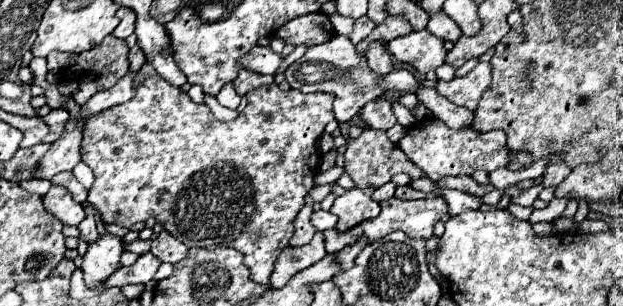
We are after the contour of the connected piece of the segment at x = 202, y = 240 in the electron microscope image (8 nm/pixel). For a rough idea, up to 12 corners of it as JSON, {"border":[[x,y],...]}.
{"border":[[145,63],[87,119],[87,201],[267,285],[333,93],[223,123]]}

